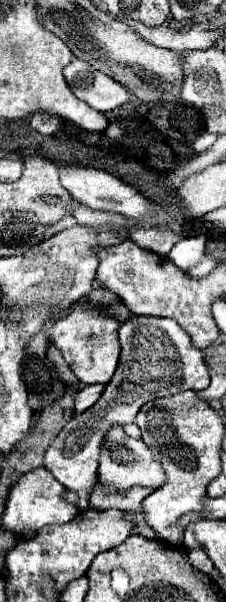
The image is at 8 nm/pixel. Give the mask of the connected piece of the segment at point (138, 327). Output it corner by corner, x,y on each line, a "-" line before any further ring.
134,317
120,325
118,329
120,341
120,361
112,381
104,385
104,393
100,401
86,409
84,413
72,417
58,437
50,443
44,455
44,467
66,485
80,495
80,509
88,509
88,495
98,475
98,457
100,445
104,443
104,433
112,425
132,423
146,401
168,397
182,393
186,389
202,391
210,383
210,373
204,363
202,351
192,347
190,335
174,321
160,317

